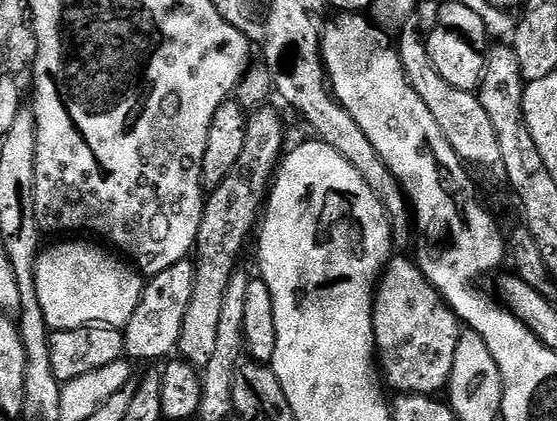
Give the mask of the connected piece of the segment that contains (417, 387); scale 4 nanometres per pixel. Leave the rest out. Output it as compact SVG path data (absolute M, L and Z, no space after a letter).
M398 254L391 259L386 265L379 281L377 289L374 293L374 346L376 349L376 360L380 365L381 375L384 377L385 383L395 389L398 394L438 394L438 391L445 389L450 383L450 375L452 374L452 362L456 354L456 342L460 335L460 321L458 315L446 305L446 301L428 282L428 278L424 278L424 274L418 269L417 263L413 259L405 260L405 255Z

